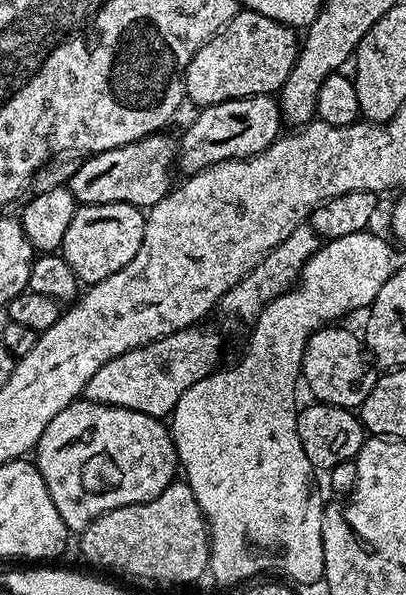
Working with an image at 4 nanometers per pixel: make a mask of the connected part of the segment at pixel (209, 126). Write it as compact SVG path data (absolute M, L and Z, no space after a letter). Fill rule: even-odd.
M268 94L263 96L244 97L239 100L227 100L217 105L204 106L200 113L186 129L178 140L175 161L178 170L181 169L186 176L193 176L200 170L206 169L215 163L217 151L223 151L225 145L229 145L229 109L239 109L239 121L249 121L249 153L263 152L269 145L272 145L280 134L279 127L283 125L280 104Z

